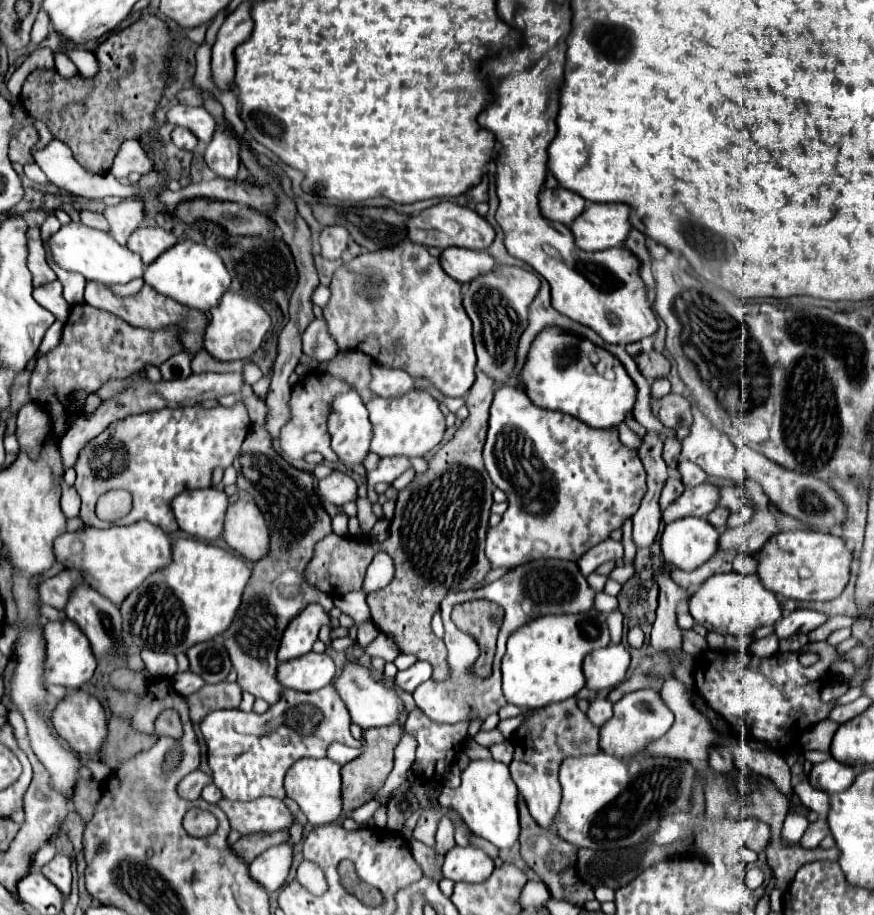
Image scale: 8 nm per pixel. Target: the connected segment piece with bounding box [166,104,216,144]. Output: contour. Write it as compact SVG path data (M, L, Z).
M176 104L166 112L166 118L174 126L188 128L202 144L208 144L212 140L214 130L216 130L214 118L202 106Z

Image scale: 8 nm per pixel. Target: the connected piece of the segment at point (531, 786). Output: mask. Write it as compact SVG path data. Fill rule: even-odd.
M568 698L564 702L548 704L532 712L524 724L510 738L514 746L514 760L510 764L512 780L518 786L518 792L526 800L526 806L538 826L552 830L554 818L560 806L560 784L558 784L558 768L564 758L580 756L580 754L596 754L598 746L598 728L592 726L584 712L578 710L576 698Z

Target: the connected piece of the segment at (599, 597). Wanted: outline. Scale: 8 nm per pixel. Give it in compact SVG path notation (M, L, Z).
M598 592L596 594L596 600L594 600L594 608L598 612L612 612L618 608L618 600L614 596L608 596L604 592Z

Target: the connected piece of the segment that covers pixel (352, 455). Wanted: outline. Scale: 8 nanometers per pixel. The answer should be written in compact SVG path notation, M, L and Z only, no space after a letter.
M356 390L338 394L328 412L328 432L332 436L332 450L346 464L362 464L372 440L372 426L368 410Z

